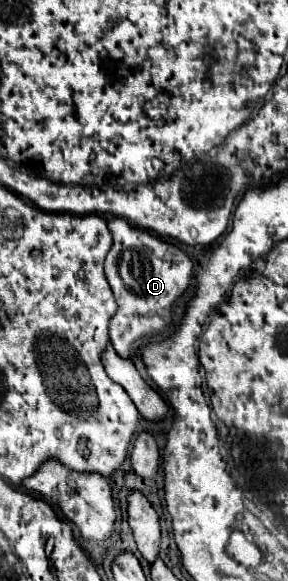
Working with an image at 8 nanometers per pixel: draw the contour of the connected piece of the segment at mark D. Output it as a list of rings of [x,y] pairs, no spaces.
[[[115,217],[107,225],[113,235],[113,247],[105,259],[105,277],[117,301],[117,313],[109,321],[109,337],[115,351],[127,359],[137,339],[155,337],[171,325],[171,305],[187,291],[193,277],[193,263],[173,243],[131,227],[125,219]]]

